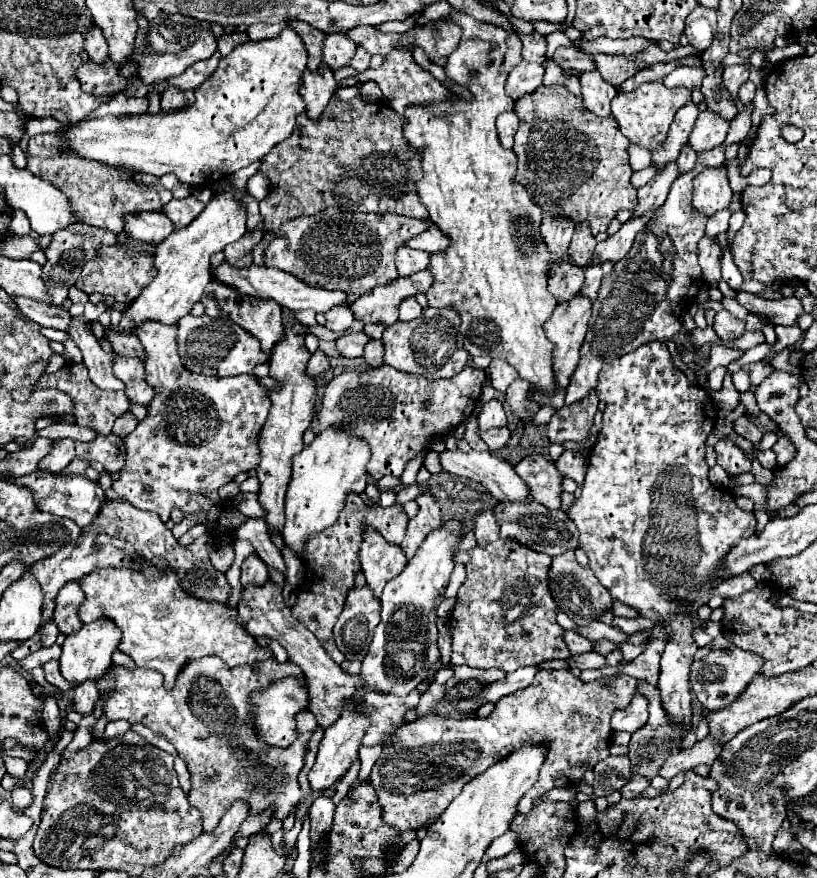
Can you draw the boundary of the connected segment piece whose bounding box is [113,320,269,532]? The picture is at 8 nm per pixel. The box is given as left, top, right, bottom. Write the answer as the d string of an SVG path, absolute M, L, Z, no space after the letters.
M155 320L139 324L137 338L145 348L145 372L147 382L155 388L155 398L147 406L147 416L137 424L137 428L123 440L127 448L127 464L121 470L121 478L113 482L113 490L121 494L135 508L149 510L161 516L161 520L169 520L173 508L183 510L183 514L207 512L207 532L215 530L235 530L245 516L227 518L225 510L217 504L217 490L231 482L239 472L247 472L257 468L259 452L257 452L257 434L267 420L269 400L267 390L255 382L253 374L241 376L205 376L193 374L181 364L181 356L177 352L177 324L157 324Z

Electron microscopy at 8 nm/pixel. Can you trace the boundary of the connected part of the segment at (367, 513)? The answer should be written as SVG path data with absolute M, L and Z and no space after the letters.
M351 494L347 496L345 508L339 514L337 522L305 542L305 552L301 554L301 560L305 564L305 584L297 588L297 602L291 608L291 612L295 620L305 624L317 636L321 646L337 664L341 664L345 658L335 646L333 624L337 622L337 616L341 614L341 608L345 604L345 592L353 588L355 574L361 570L361 562L359 562L361 536L365 534L365 528L371 526L377 528L377 532L381 532L381 536L389 544L401 544L407 522L409 516L405 514L401 504L393 504L389 508L367 506L359 494Z

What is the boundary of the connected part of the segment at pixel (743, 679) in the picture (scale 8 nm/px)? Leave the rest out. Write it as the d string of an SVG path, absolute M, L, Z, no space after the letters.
M719 636L711 644L697 650L691 664L689 682L691 688L695 690L697 700L707 710L721 710L729 706L749 686L749 680L753 680L753 676L757 676L759 672L761 672L761 656L757 656L755 652L745 652L735 644L729 644L729 640L725 640L723 636Z

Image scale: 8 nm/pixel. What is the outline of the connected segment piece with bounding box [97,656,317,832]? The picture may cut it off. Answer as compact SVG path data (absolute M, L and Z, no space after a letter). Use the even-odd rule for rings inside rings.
M207 656L189 660L181 670L173 690L165 690L163 676L153 670L113 666L109 674L97 680L97 688L115 688L105 702L109 720L141 722L155 734L167 738L177 754L187 762L191 772L191 806L203 812L203 832L211 832L233 800L249 800L249 816L261 814L265 808L275 808L271 820L285 820L301 800L301 784L297 780L303 768L305 746L317 726L309 710L297 716L297 740L289 748L265 748L253 726L251 694L269 688L275 680L295 678L303 684L305 676L293 662L279 664L277 660L253 662L247 666L227 668L221 658ZM213 772L213 780L209 780Z

